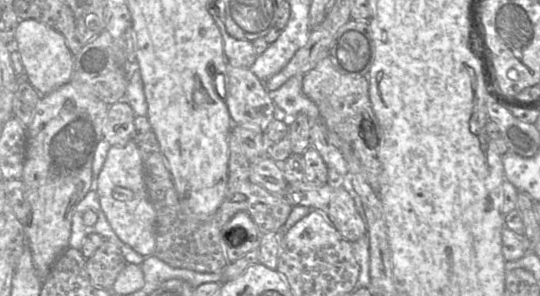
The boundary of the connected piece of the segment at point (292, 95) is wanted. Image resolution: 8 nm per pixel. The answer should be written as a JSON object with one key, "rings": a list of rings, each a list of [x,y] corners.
{"rings":[[[304,74],[294,75],[281,87],[269,93],[275,106],[285,113],[286,120],[303,113],[308,116],[311,128],[315,122],[321,122],[321,117],[316,104],[302,91],[303,77]]]}

